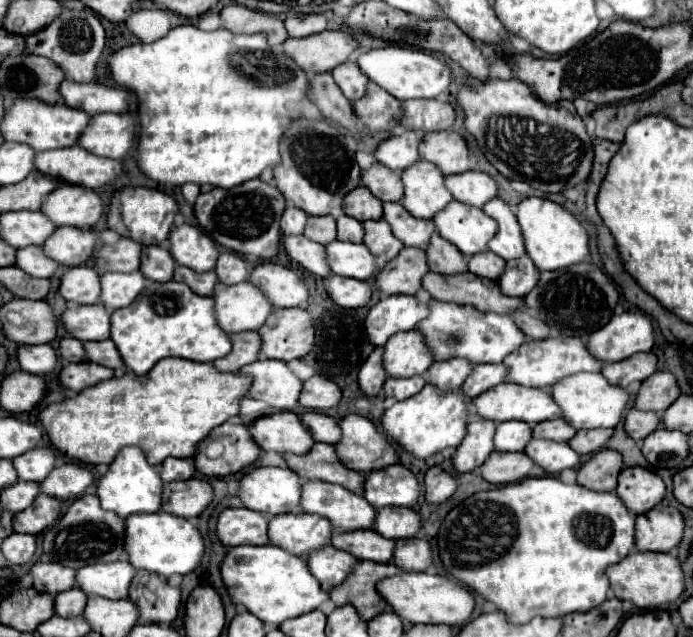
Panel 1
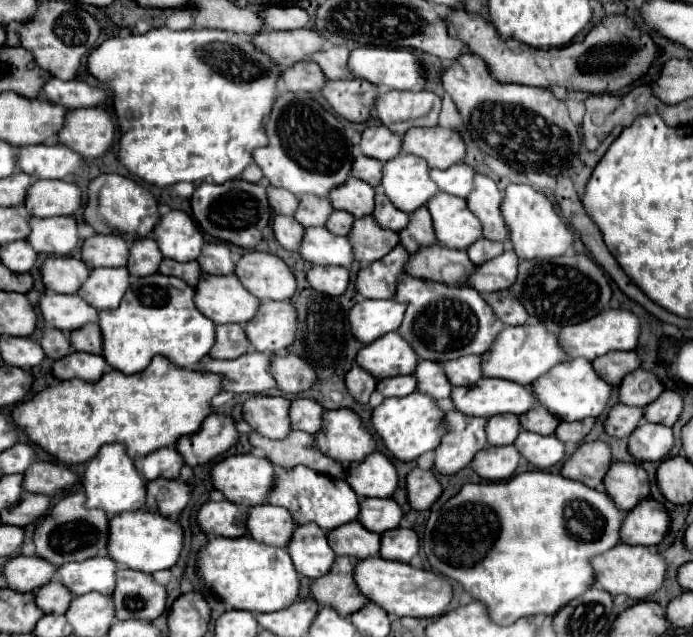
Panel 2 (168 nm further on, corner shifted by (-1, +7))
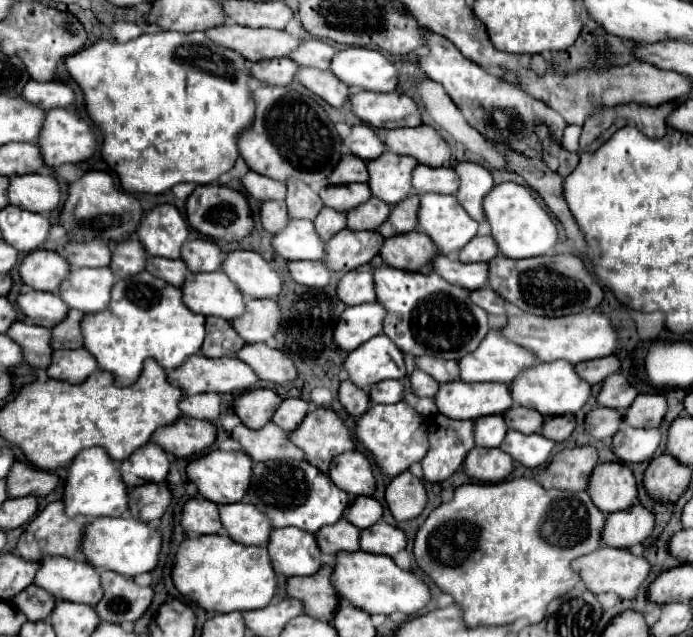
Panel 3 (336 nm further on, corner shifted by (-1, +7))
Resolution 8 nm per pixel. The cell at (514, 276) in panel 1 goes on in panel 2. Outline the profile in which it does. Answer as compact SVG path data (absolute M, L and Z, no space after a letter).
M507 249L503 255L483 265L475 265L475 273L471 273L471 281L467 281L467 285L483 295L499 289L509 289L517 279L517 267L519 259L511 249Z

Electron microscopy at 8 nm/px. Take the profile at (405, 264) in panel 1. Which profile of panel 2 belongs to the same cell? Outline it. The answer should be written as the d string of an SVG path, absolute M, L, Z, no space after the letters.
M397 245L387 257L365 265L355 279L357 295L365 299L391 299L395 295L397 277L403 273L409 253Z

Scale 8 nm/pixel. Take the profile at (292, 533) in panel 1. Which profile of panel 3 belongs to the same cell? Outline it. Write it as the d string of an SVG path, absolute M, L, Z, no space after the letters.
M231 503L221 505L219 515L223 521L225 533L245 545L263 545L267 547L271 539L271 519L251 503Z

